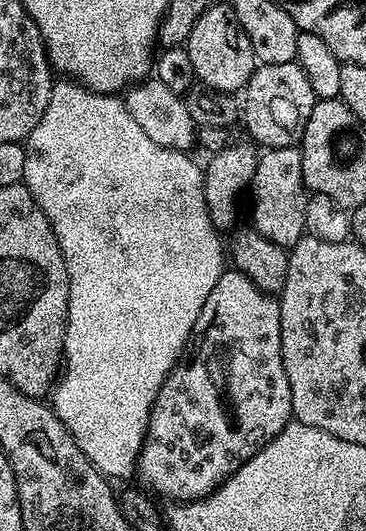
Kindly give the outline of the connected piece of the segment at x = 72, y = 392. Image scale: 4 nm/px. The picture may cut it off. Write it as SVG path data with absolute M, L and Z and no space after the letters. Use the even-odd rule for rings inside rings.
M60 79L55 82L52 94L50 95L50 103L46 107L46 111L42 115L42 119L38 123L38 127L34 127L34 131L26 138L26 171L24 172L23 184L27 185L30 195L38 203L38 207L44 210L46 219L50 223L50 227L54 231L54 235L58 239L58 247L62 247L62 255L66 259L66 271L68 272L68 326L66 327L66 335L64 336L64 351L66 360L62 365L62 372L58 377L58 384L53 388L50 394L50 407L56 413L56 417L68 429L68 434L75 438L76 446L86 455L86 459L100 473L104 474L109 479L115 477L132 477L136 471L136 460L140 454L140 448L144 446L144 437L148 433L148 420L150 419L150 411L154 399L158 395L158 391L162 387L162 383L167 379L168 372L176 368L181 360L182 354L185 352L188 344L188 338L192 335L192 328L198 319L198 315L202 311L202 303L206 303L206 295L210 295L210 291L214 291L214 283L218 283L221 273L226 268L226 249L219 245L218 242L212 241L218 237L218 230L213 227L212 220L208 214L206 207L206 199L204 198L204 175L201 166L195 165L188 158L187 152L178 149L167 149L158 143L154 143L154 139L150 139L150 135L146 135L146 131L142 131L142 127L138 127L138 123L134 123L134 119L130 115L128 108L124 106L123 100L119 96L109 95L106 93L96 93L92 89L78 87L77 82L72 79ZM112 197L120 197L120 201L128 201L128 197L132 197L132 201L148 201L148 205L116 205L116 201L112 201ZM192 205L196 205L196 221L160 221L160 217L168 217L168 209L172 209L172 217L184 217L184 209L188 209L188 217L192 217ZM112 209L148 209L148 217L136 217L136 221L116 221L116 225L112 225Z

